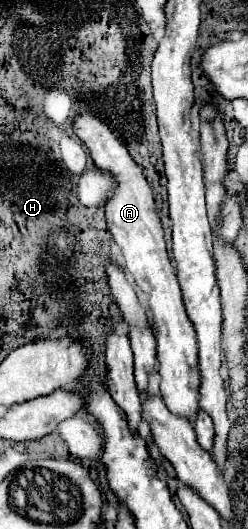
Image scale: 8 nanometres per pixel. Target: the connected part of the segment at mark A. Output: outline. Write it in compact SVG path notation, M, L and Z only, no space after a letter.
M82 111L72 123L72 131L88 147L94 165L100 171L114 175L116 179L114 195L106 203L106 223L114 241L122 249L126 271L132 275L136 285L148 295L148 305L152 311L152 327L158 341L158 363L162 377L160 393L172 413L194 421L198 411L198 387L200 387L196 333L184 311L180 285L176 281L176 269L172 267L166 251L164 229L154 205L152 187L148 185L142 167L136 165L128 149L112 135L110 127L102 123L96 115L92 115L90 111Z

